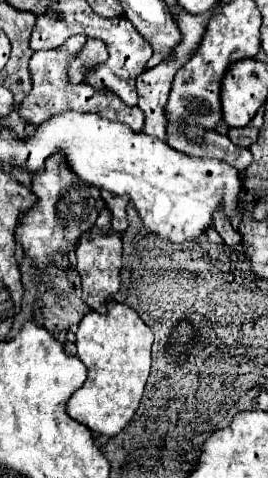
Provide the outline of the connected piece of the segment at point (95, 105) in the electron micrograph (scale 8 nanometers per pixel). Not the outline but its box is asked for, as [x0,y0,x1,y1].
[17,36,145,130]

